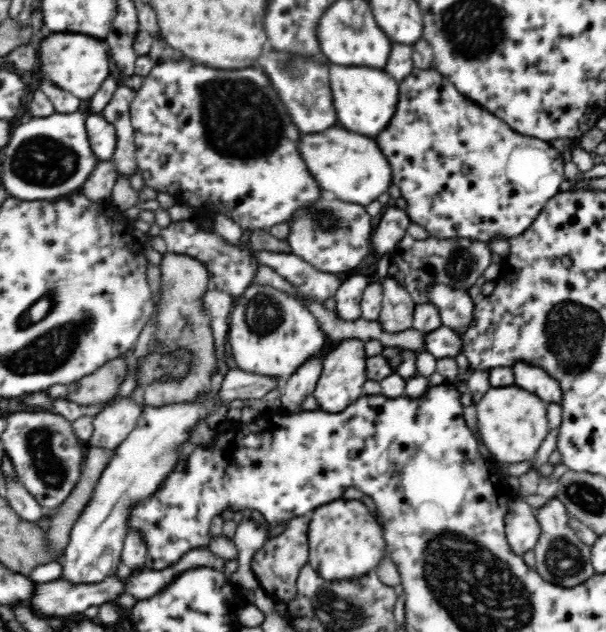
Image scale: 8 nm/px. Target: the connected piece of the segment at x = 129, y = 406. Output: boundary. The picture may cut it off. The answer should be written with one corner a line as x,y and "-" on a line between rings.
130,397
106,407
95,415
94,430
86,444
114,452
136,426
142,408

